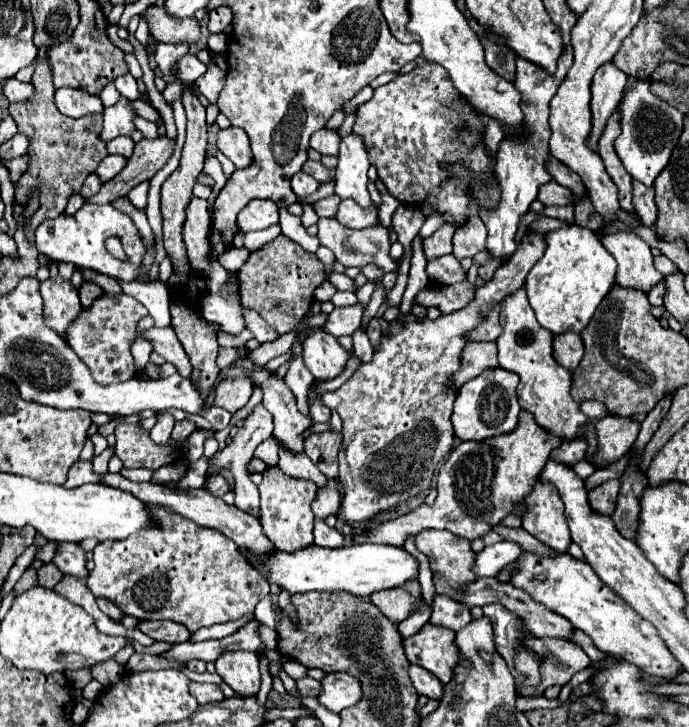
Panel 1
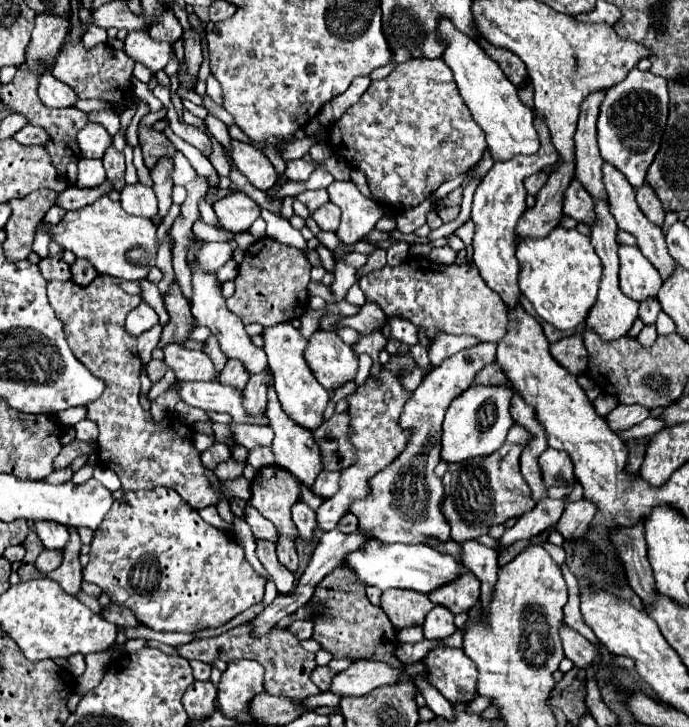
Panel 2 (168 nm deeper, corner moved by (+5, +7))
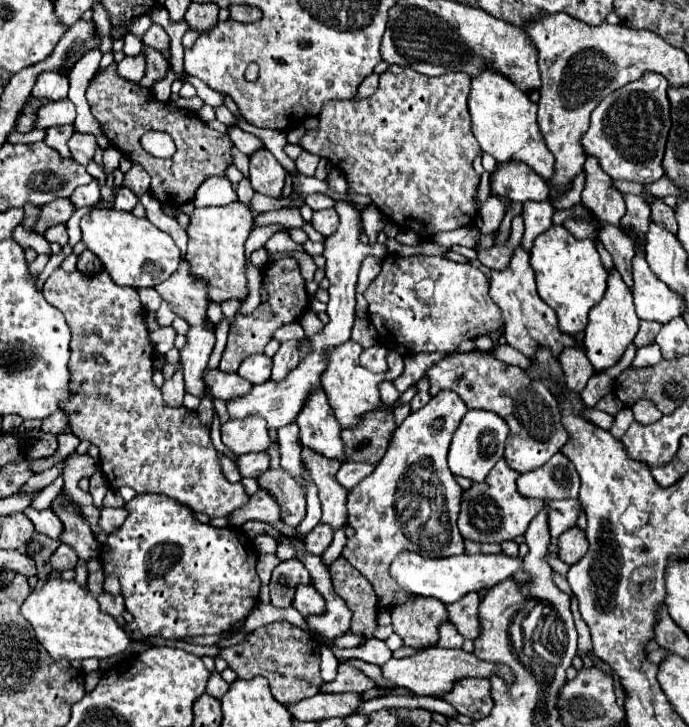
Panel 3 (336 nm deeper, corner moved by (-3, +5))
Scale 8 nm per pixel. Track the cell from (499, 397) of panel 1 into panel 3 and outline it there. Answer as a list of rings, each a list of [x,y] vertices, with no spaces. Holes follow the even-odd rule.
[[[467,411],[451,441],[449,469],[471,481],[483,481],[495,467],[495,463],[503,457],[507,435],[507,423],[503,423],[503,419],[495,415],[495,411]]]

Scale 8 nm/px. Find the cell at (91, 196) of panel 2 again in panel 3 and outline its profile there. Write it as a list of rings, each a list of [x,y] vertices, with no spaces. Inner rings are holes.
[[[55,199],[55,201],[41,207],[41,215],[39,215],[39,221],[35,225],[35,231],[43,235],[45,229],[49,229],[57,223],[69,221],[69,217],[73,213],[75,213],[75,205],[71,203],[71,199]]]

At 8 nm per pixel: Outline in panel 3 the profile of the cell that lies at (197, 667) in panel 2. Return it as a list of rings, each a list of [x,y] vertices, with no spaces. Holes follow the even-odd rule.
[[[213,671],[211,677],[209,677],[209,683],[207,683],[207,693],[217,697],[217,699],[221,699],[227,689],[229,689],[229,683],[217,671]]]

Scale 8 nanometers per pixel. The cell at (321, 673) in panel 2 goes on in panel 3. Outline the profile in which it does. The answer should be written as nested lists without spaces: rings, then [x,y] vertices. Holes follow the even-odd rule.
[[[341,663],[339,671],[337,671],[337,677],[331,683],[323,683],[321,691],[323,693],[347,693],[347,691],[363,693],[371,687],[375,687],[375,683],[363,671]]]

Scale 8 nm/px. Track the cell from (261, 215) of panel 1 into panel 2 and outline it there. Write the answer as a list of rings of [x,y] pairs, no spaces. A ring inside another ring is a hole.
[[[231,193],[213,205],[217,215],[217,229],[239,233],[247,231],[259,217],[259,205],[245,193]]]

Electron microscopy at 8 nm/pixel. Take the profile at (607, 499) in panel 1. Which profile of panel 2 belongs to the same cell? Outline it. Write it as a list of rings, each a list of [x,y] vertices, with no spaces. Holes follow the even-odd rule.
[[[585,499],[575,501],[575,503],[567,503],[565,513],[561,515],[561,519],[555,525],[555,531],[561,533],[565,541],[575,543],[575,541],[585,537],[593,517],[595,517],[595,505],[593,503],[589,503]]]

